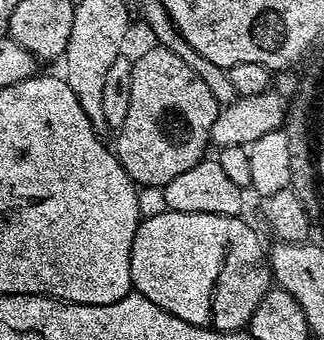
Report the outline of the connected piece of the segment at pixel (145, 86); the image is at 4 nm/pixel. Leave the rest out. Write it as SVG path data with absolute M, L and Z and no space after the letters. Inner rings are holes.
M158 45L130 64L129 109L113 142L119 164L139 187L163 187L173 177L193 169L208 154L213 121L220 105L201 77L181 57Z

